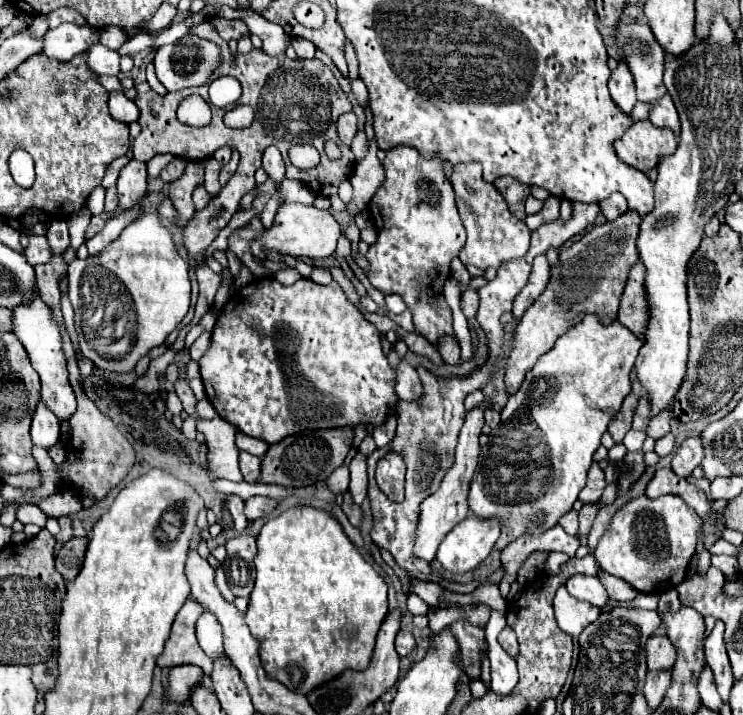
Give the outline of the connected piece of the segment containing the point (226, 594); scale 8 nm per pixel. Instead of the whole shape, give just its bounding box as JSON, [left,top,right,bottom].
[215,568,235,602]

